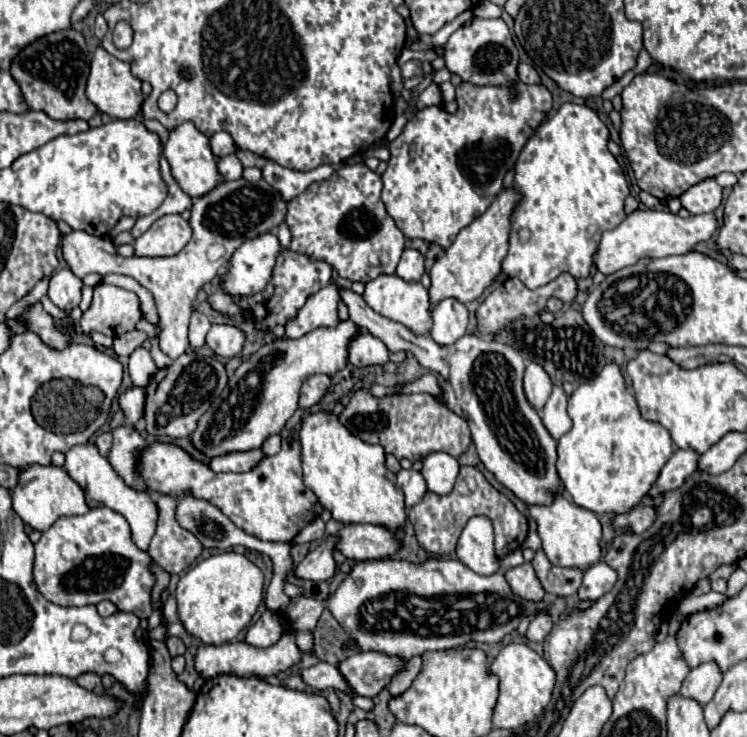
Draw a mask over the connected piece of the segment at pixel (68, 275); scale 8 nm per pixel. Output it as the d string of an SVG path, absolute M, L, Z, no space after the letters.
M62 268L52 274L48 296L60 310L70 314L70 310L80 304L80 290L82 290L82 280L74 276L70 268Z

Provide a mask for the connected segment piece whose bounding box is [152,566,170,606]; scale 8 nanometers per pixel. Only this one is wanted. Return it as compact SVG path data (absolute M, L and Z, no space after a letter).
M154 566L152 568L154 576L156 576L156 584L154 584L154 590L152 590L152 600L154 600L154 606L160 606L160 594L162 590L168 586L168 572L164 572L160 566Z

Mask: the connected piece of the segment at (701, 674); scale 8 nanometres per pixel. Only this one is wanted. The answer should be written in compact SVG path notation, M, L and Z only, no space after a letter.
M706 662L690 670L690 674L682 684L680 694L684 698L694 698L698 704L704 706L706 702L710 702L720 682L722 682L722 672L718 670L718 666L714 662Z

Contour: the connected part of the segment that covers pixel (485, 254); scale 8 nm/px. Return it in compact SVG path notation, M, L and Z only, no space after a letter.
M514 186L504 188L492 206L478 216L470 226L466 226L454 244L446 250L442 258L438 258L430 270L430 280L432 286L428 290L430 302L436 304L444 298L458 298L462 304L468 304L476 298L482 296L482 292L492 286L492 282L500 276L502 272L502 260L506 258L508 250L508 240L510 240L510 214L514 214L514 206L518 206L518 190Z

